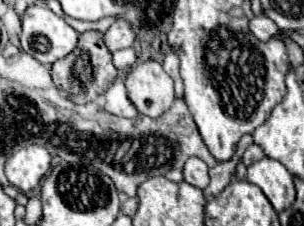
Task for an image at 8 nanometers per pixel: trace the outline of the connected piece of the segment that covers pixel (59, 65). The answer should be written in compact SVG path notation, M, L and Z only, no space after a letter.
M86 31L86 33L80 37L76 49L74 49L70 55L66 55L64 59L52 63L52 67L50 67L50 75L52 75L54 85L56 85L58 89L66 91L66 93L68 93L68 99L70 99L72 103L76 103L76 105L90 103L90 101L94 101L98 95L102 95L102 93L110 87L110 83L114 81L116 73L118 73L118 71L116 71L116 67L112 65L112 55L110 55L110 51L104 47L102 33L98 33L98 31Z

